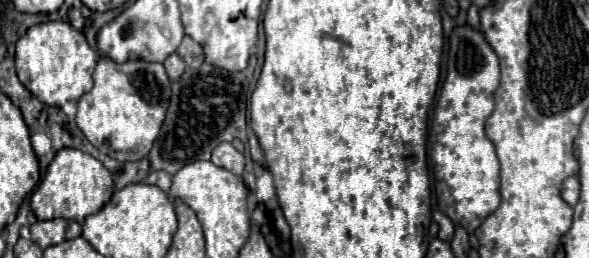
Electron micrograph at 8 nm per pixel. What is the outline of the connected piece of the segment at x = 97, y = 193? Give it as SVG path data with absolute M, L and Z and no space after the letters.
M60 149L46 171L46 177L34 189L30 205L40 221L64 217L68 221L84 223L88 215L94 215L104 205L108 205L114 193L116 193L116 187L114 187L112 175L98 159L78 149Z

